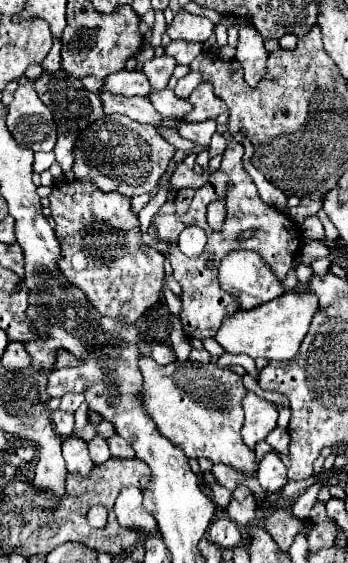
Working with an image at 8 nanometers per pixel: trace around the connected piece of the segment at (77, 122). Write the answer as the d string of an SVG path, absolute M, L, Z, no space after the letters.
M58 70L58 72L52 72L52 74L42 72L42 76L36 78L36 80L28 80L24 76L20 80L20 84L30 84L38 92L40 100L54 112L56 128L58 128L58 142L54 146L54 154L56 154L56 162L62 166L62 172L66 174L72 168L72 164L74 164L72 148L74 148L74 142L76 142L76 134L80 130L84 130L84 126L88 126L90 122L94 122L96 118L100 118L104 114L98 94L88 92L84 88L84 84L76 76L66 74L64 70Z

